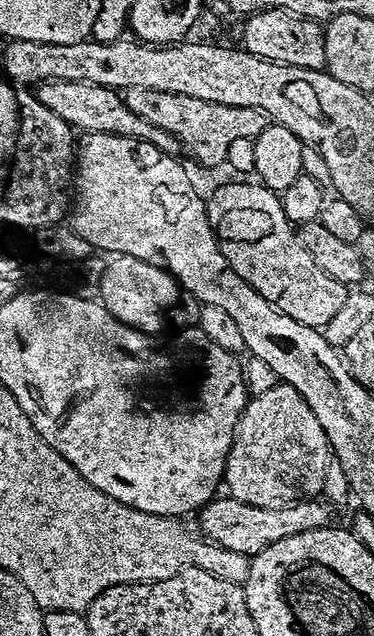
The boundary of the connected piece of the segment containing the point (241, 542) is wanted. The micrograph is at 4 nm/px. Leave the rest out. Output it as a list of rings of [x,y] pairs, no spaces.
[[[232,497],[221,498],[213,498],[196,516],[197,523],[201,526],[200,534],[215,545],[250,557],[263,553],[263,549],[267,549],[267,545],[275,545],[275,541],[283,541],[283,537],[295,537],[295,533],[327,527],[331,523],[329,503],[317,497],[300,499],[299,502],[289,503],[286,507],[271,508],[247,505]]]

